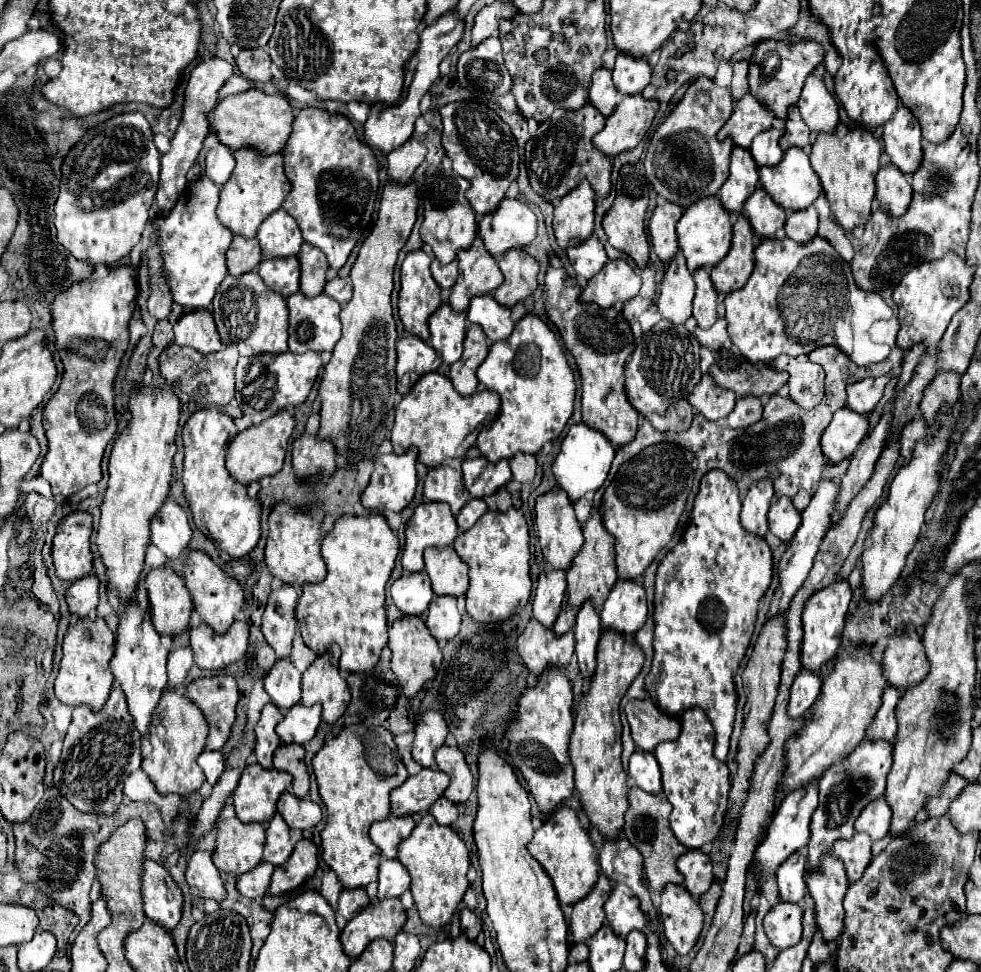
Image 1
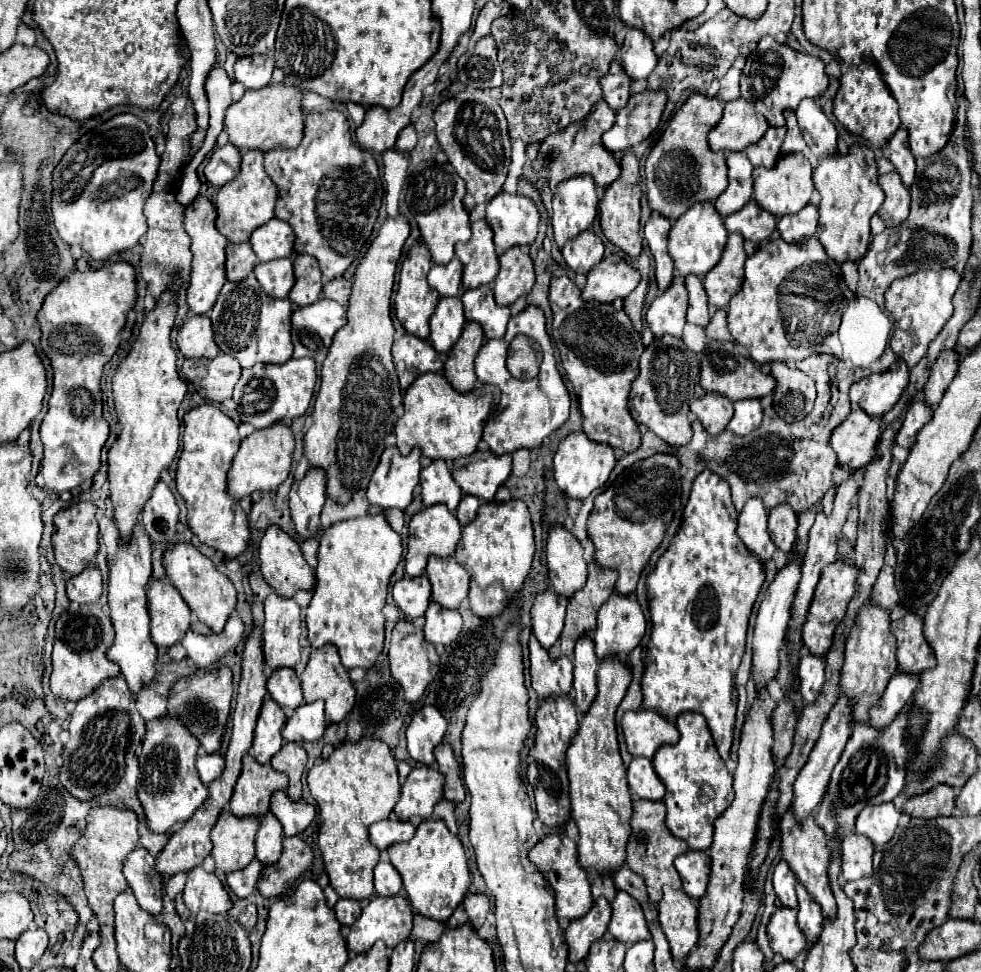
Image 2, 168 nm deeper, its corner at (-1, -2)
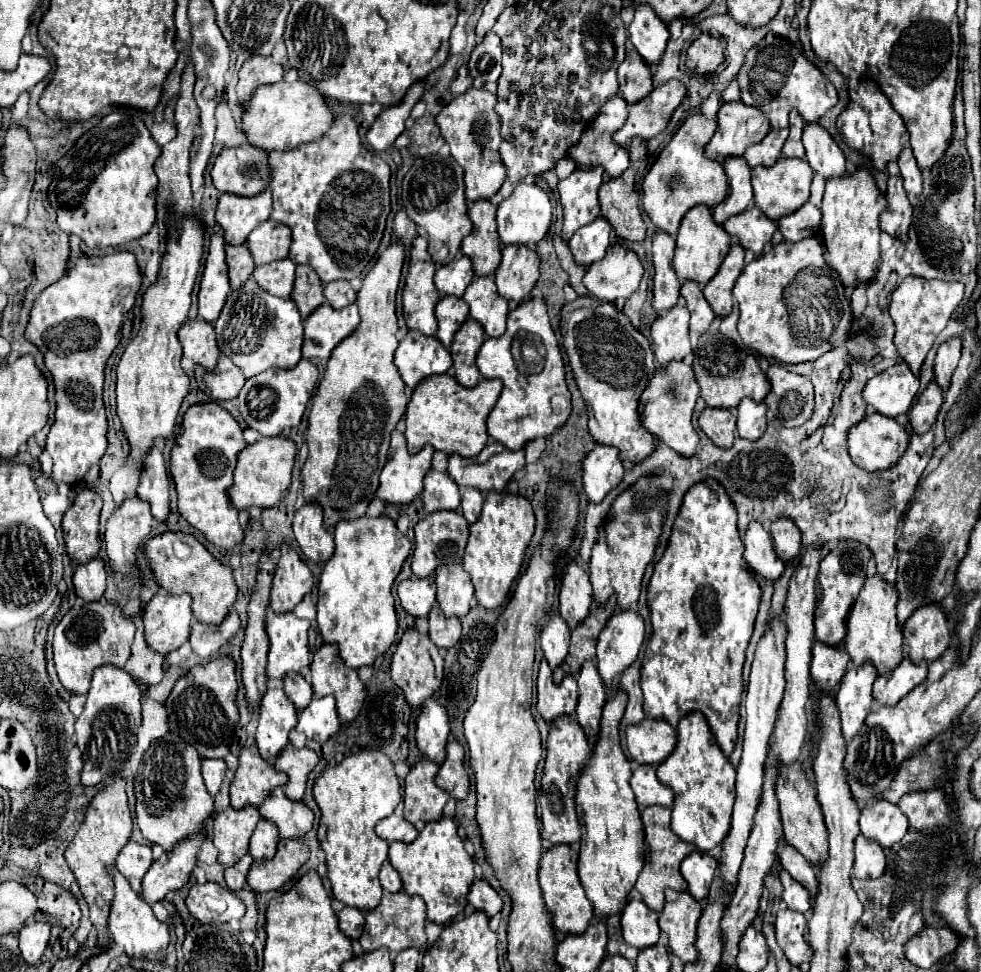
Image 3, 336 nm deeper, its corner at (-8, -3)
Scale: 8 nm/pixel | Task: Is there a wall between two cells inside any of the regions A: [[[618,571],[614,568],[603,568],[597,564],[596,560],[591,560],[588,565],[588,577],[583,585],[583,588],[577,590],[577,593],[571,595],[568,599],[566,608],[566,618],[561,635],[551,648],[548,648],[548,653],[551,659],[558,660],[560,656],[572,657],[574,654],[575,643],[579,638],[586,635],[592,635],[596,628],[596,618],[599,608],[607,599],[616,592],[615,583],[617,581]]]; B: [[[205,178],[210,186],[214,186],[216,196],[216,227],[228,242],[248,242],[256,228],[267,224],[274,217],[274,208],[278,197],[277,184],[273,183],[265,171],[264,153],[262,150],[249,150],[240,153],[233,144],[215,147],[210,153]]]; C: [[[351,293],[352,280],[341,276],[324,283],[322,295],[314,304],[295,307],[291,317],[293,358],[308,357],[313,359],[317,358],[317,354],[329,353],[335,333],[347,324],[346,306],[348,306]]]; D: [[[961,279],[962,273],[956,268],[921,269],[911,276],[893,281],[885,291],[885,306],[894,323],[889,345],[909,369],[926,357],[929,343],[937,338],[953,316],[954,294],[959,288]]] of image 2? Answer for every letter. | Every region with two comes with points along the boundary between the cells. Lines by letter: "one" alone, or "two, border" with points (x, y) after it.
A: one
B: two, border (242, 153), (239, 168), (234, 177), (217, 190)
C: two, border (321, 296), (333, 299), (345, 306)
D: one

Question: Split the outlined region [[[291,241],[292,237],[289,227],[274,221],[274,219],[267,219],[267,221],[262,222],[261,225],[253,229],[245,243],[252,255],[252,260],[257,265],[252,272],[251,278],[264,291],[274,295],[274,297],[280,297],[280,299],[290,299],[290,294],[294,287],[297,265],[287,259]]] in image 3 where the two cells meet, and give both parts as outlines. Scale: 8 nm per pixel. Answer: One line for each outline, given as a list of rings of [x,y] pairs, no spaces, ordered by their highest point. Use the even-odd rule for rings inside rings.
[[[267,219],[253,229],[245,244],[252,255],[252,260],[258,266],[287,259],[291,241],[289,227],[274,219]]]
[[[281,259],[258,265],[254,268],[251,278],[267,293],[290,299],[294,287],[295,269],[297,265],[291,260]]]

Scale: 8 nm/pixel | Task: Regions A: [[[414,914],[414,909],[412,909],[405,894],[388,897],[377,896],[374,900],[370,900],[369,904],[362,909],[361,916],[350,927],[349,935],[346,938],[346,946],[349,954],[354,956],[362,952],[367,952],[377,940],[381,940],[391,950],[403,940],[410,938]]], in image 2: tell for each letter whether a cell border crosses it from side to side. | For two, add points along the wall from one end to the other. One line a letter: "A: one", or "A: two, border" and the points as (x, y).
A: one

